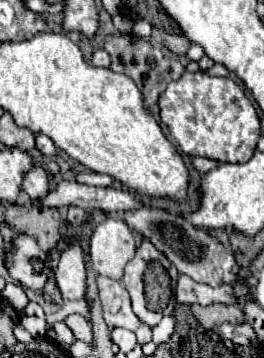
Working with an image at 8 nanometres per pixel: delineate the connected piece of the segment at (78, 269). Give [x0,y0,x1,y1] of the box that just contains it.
[57,245,85,301]

